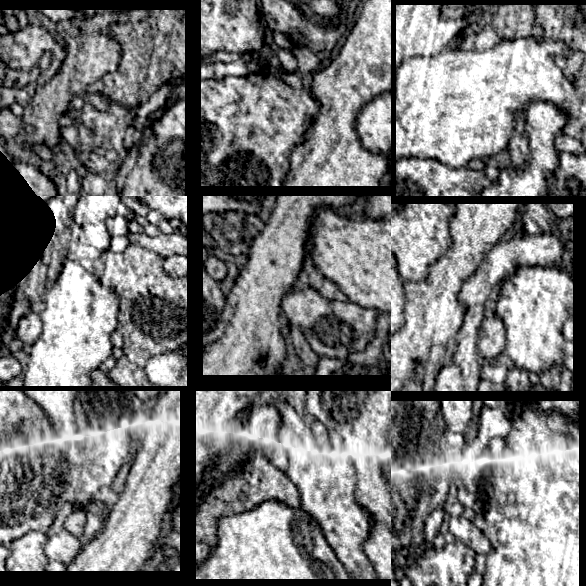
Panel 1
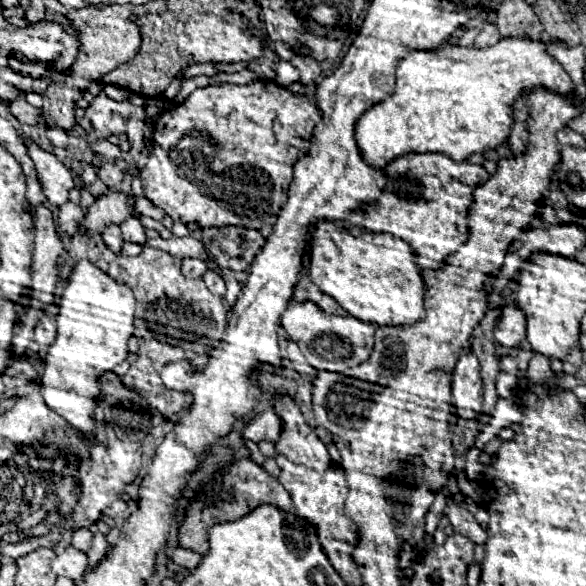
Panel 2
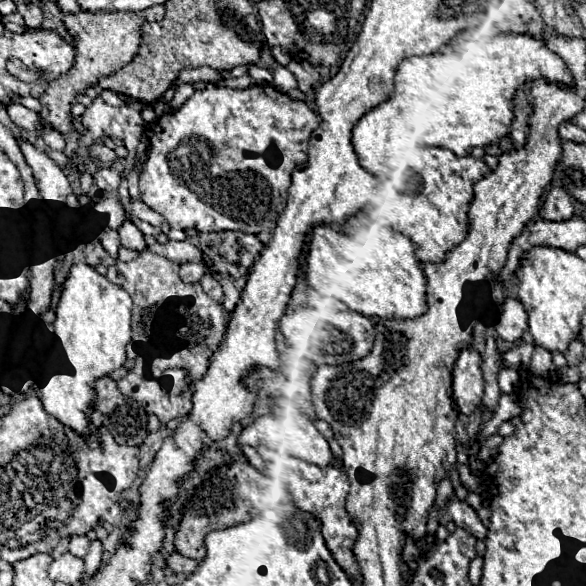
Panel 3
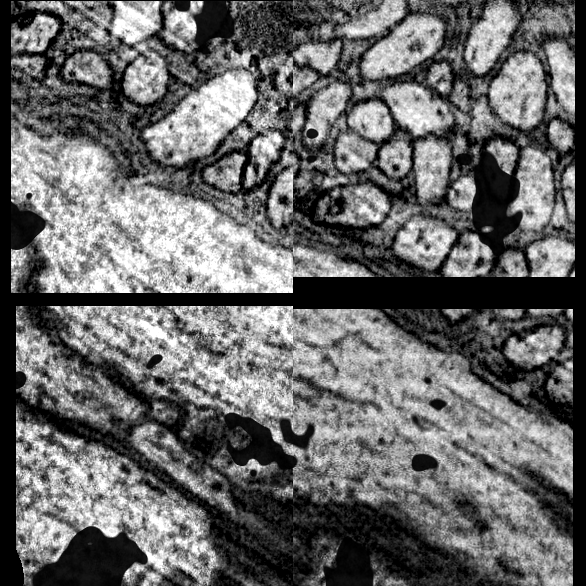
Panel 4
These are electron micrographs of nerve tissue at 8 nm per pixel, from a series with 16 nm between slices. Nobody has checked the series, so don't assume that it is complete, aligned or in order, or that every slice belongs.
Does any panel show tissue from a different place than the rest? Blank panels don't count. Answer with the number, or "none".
4

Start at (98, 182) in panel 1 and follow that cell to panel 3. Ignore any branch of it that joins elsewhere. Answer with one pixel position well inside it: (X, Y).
(108, 178)

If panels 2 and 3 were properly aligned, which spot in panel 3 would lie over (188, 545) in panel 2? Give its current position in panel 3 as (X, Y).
(186, 550)

